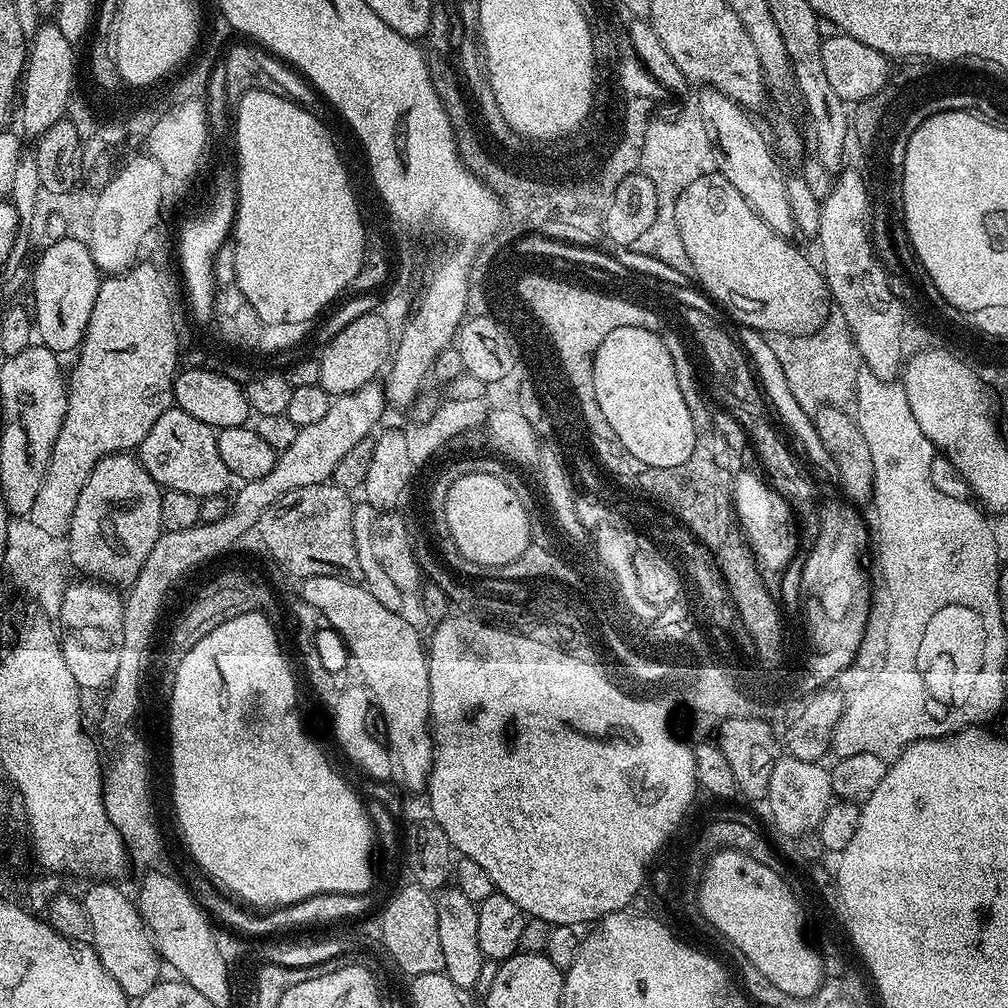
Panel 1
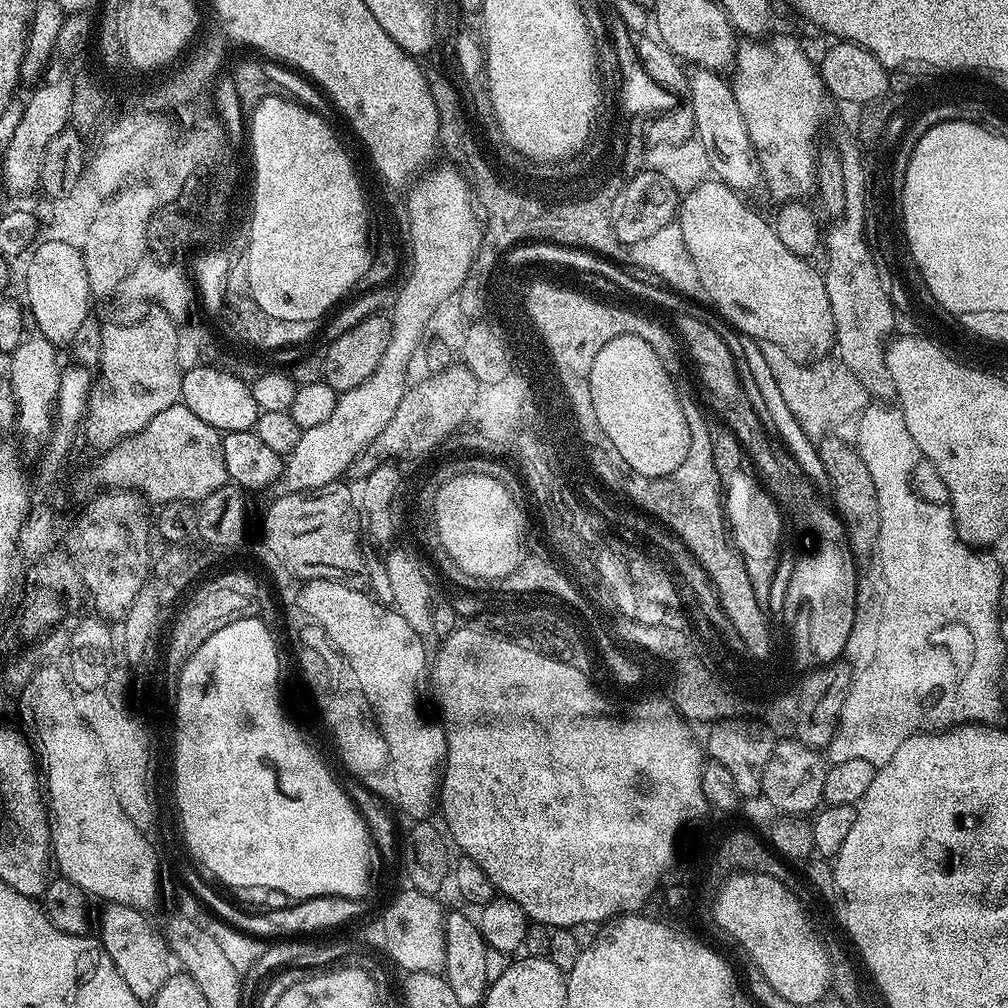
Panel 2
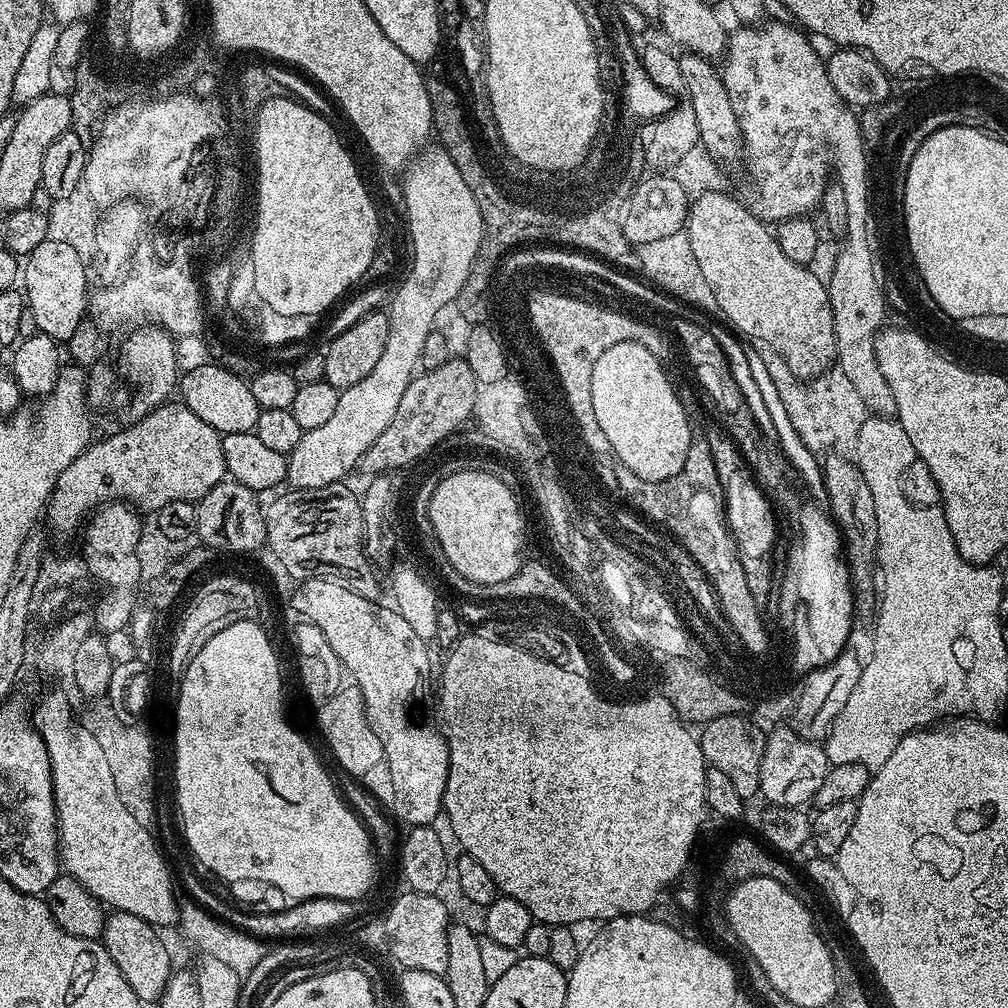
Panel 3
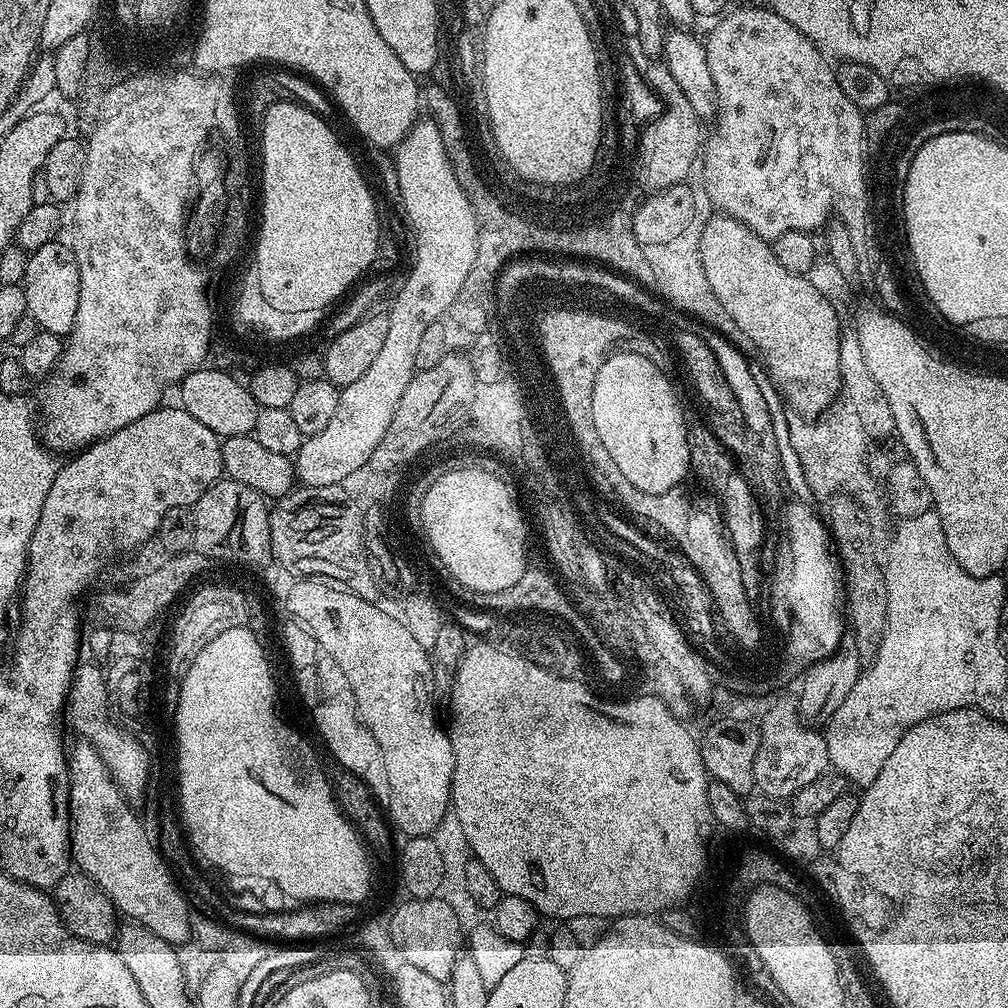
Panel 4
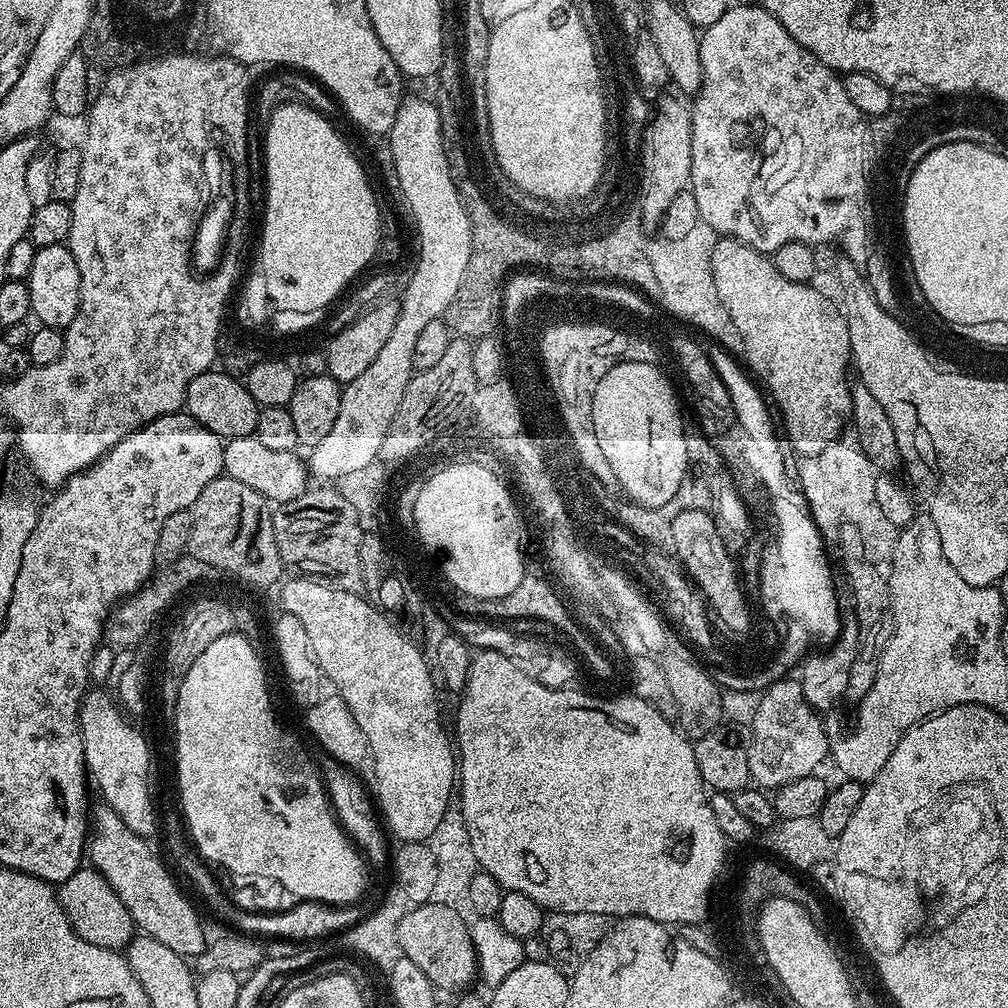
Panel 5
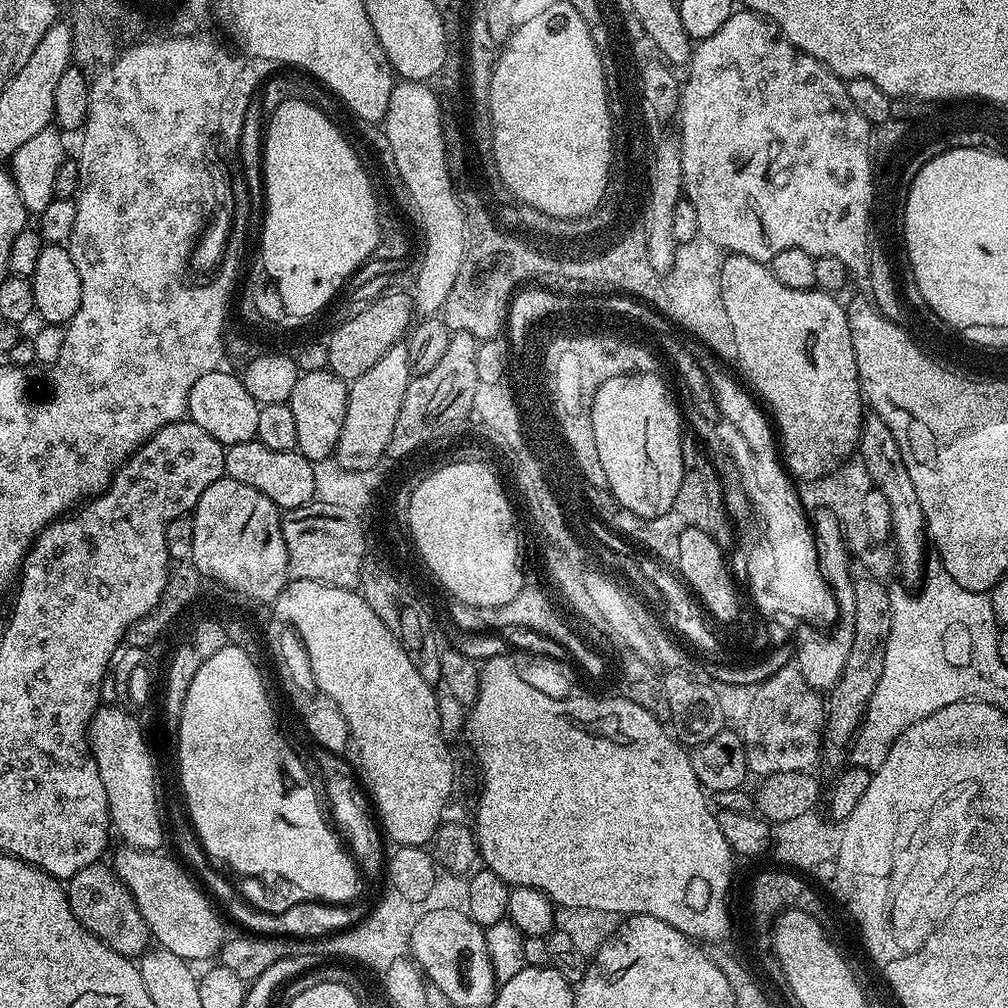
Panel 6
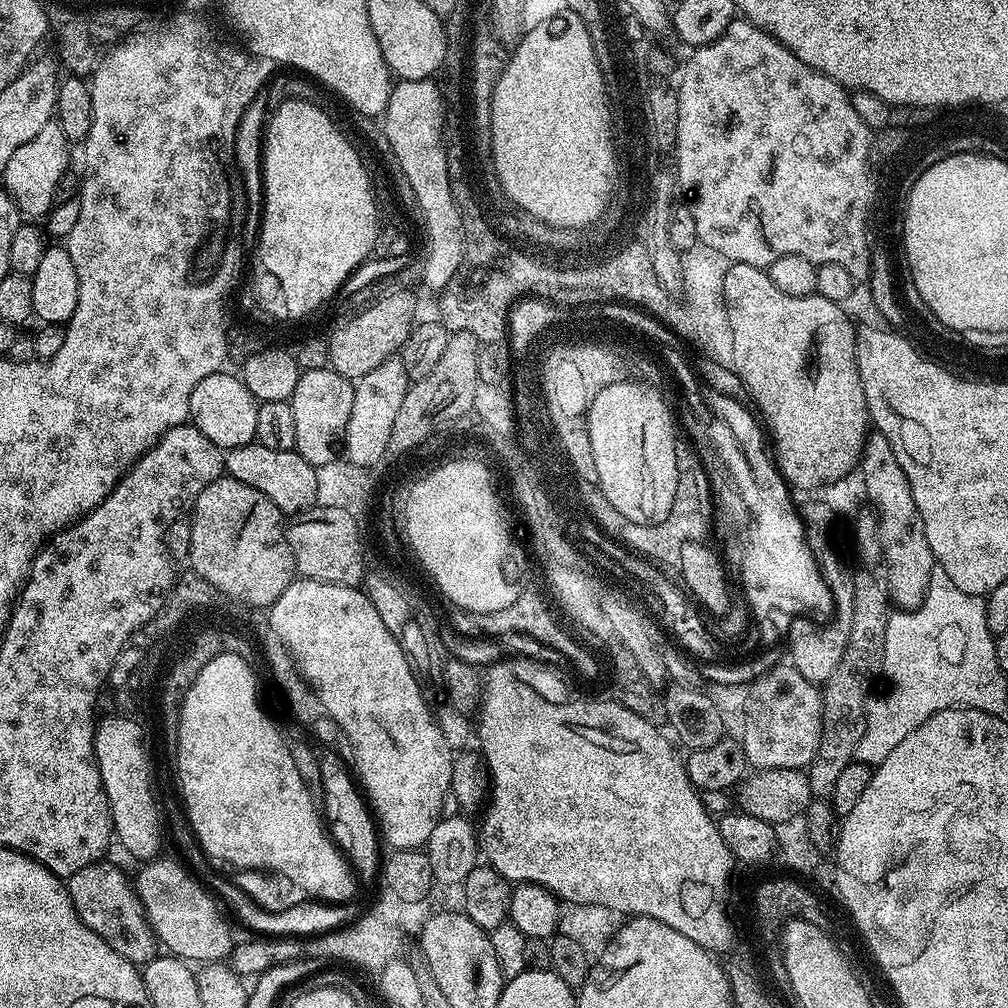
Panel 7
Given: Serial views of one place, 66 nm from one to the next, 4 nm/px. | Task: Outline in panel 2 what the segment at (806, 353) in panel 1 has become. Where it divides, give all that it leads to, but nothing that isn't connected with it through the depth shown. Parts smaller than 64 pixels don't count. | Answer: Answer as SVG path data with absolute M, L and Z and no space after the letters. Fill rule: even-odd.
M792 358L787 362L791 369L790 372L786 365L777 363L774 367L774 378L777 379L778 386L781 387L782 394L787 398L786 406L791 410L794 416L800 416L797 421L802 426L802 430L810 438L810 442L816 448L820 448L821 440L829 439L839 435L840 426L849 426L859 421L861 412L868 407L870 397L868 392L862 386L862 382L854 375L839 358L816 358L808 363ZM806 375L812 392L810 400L795 400L802 398L806 394ZM828 392L836 392L836 396L840 396L840 400L836 400L836 404L828 404Z

